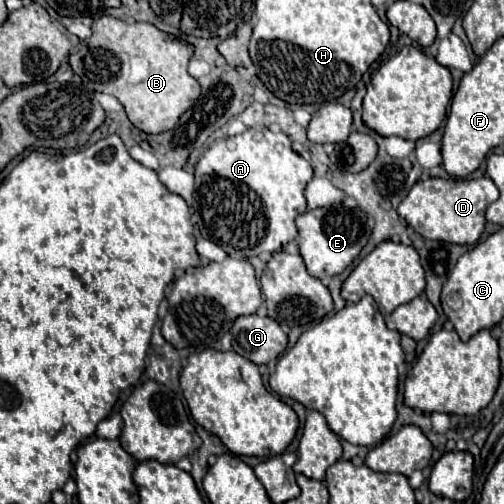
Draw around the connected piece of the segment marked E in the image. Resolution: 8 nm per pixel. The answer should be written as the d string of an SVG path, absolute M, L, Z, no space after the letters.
M345 205L305 211L301 217L297 217L297 229L299 229L297 239L299 239L301 257L309 273L317 279L339 275L341 271L345 271L371 239L367 213L363 213L361 209L347 209Z

